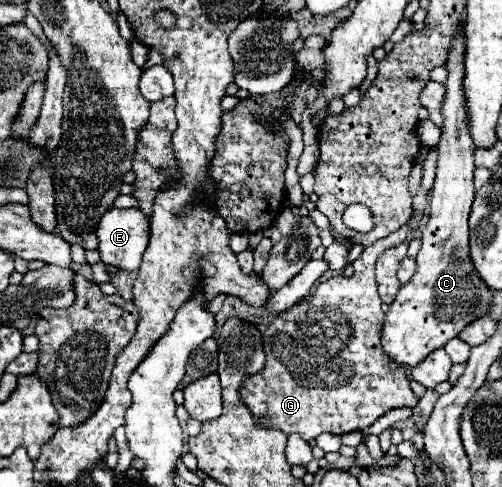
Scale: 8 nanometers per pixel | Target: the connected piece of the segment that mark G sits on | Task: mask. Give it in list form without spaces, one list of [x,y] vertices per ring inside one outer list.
[[[401,227],[401,231],[395,231],[393,235],[387,235],[365,247],[363,253],[353,261],[353,277],[337,275],[325,283],[319,283],[309,295],[305,295],[303,301],[271,321],[271,325],[263,333],[265,367],[255,375],[245,377],[239,391],[239,397],[245,401],[253,417],[257,417],[257,425],[279,429],[285,435],[297,433],[305,441],[311,441],[321,433],[343,435],[351,431],[361,431],[391,409],[413,409],[417,405],[417,397],[413,395],[407,381],[407,371],[403,367],[393,367],[389,363],[389,357],[381,351],[381,327],[385,313],[381,311],[381,299],[375,283],[377,257],[385,249],[403,243],[405,235],[407,227]]]

